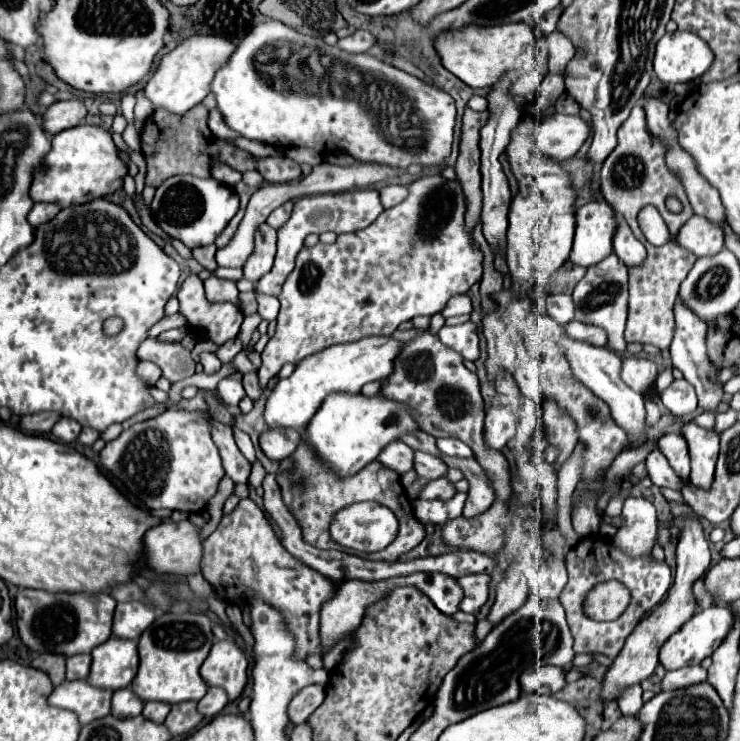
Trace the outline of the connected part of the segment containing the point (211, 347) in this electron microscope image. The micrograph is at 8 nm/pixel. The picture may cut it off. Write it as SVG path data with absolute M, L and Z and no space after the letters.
M201 340L198 341L194 347L194 349L192 350L192 357L194 359L194 361L196 363L199 362L199 355L202 352L216 352L216 350L218 350L219 346L214 344L212 341L210 340Z

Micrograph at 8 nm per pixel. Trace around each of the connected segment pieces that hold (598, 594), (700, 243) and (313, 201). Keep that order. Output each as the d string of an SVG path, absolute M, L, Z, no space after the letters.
M602 582L588 592L584 600L584 614L592 620L616 620L628 608L628 590L620 582Z
M694 214L694 218L682 226L676 240L680 246L702 258L716 254L724 246L724 232L716 222L708 222L708 218Z
M376 188L368 190L348 190L348 194L316 194L316 196L304 196L298 202L294 202L294 210L290 220L278 230L278 252L272 270L258 280L258 290L264 294L278 296L282 290L284 280L295 267L296 254L302 250L302 242L308 234L322 234L322 232L334 232L334 234L348 234L362 230L378 218L382 212L379 191Z

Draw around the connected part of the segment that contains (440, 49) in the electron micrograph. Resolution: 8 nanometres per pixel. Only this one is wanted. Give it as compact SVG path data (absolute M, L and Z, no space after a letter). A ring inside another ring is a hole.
M524 22L504 26L464 26L464 30L452 30L452 34L434 38L434 48L442 66L470 88L490 88L508 70L524 72L528 64L546 68L548 62L546 44L538 42L534 30Z

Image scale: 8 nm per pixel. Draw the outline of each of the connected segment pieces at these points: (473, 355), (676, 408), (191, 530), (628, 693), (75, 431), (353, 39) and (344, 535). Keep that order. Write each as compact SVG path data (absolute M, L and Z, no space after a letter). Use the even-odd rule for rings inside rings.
M464 322L460 326L442 326L438 332L442 344L450 346L458 354L462 354L466 360L476 362L480 358L480 338L476 324Z
M674 380L662 394L662 404L674 414L674 416L682 416L682 414L690 414L696 410L696 392L692 390L690 382L682 380Z
M166 520L160 526L154 526L146 532L144 552L146 552L146 564L150 570L156 570L160 574L176 574L176 576L198 574L200 558L202 558L200 528L194 526L190 520L184 520L184 522Z
M628 686L628 690L624 690L624 694L620 694L620 698L616 698L622 714L634 716L642 706L642 686Z
M62 418L54 428L52 428L52 434L58 436L62 442L74 442L80 434L82 426L74 420L74 418Z
M356 30L354 34L338 40L338 46L346 52L368 52L374 44L376 38L368 30Z
M358 502L334 514L330 522L330 534L332 534L332 540L336 540L340 546L346 546L358 552L378 552L378 550L384 550L396 538L398 520L392 514L392 510L388 510L378 502Z

